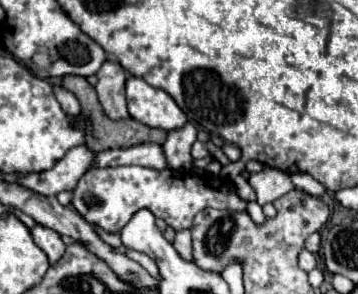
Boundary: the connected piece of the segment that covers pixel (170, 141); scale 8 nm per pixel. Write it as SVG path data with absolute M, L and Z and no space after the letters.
M187 121L185 127L179 127L177 131L169 131L167 141L163 143L169 169L173 171L189 171L193 157L191 157L191 145L197 139L197 129Z

